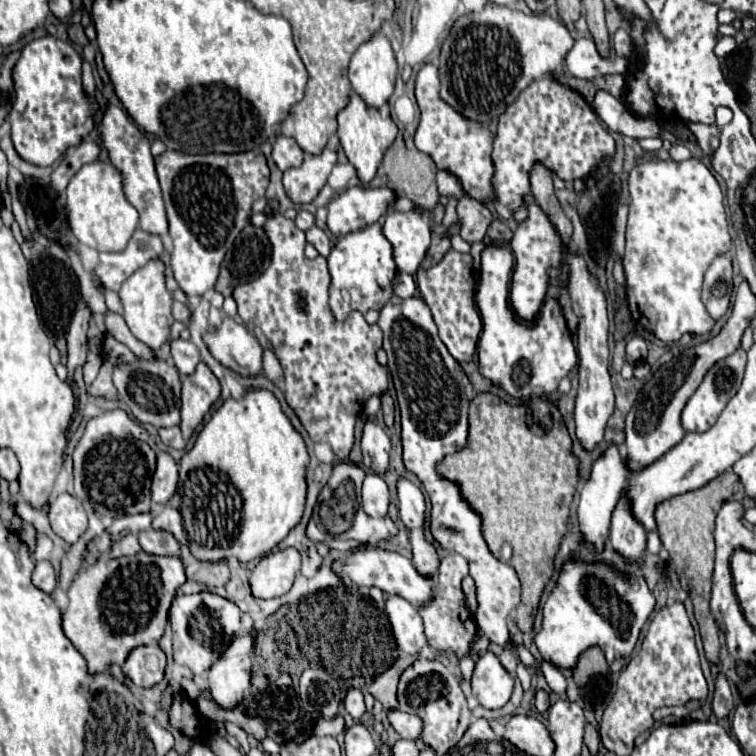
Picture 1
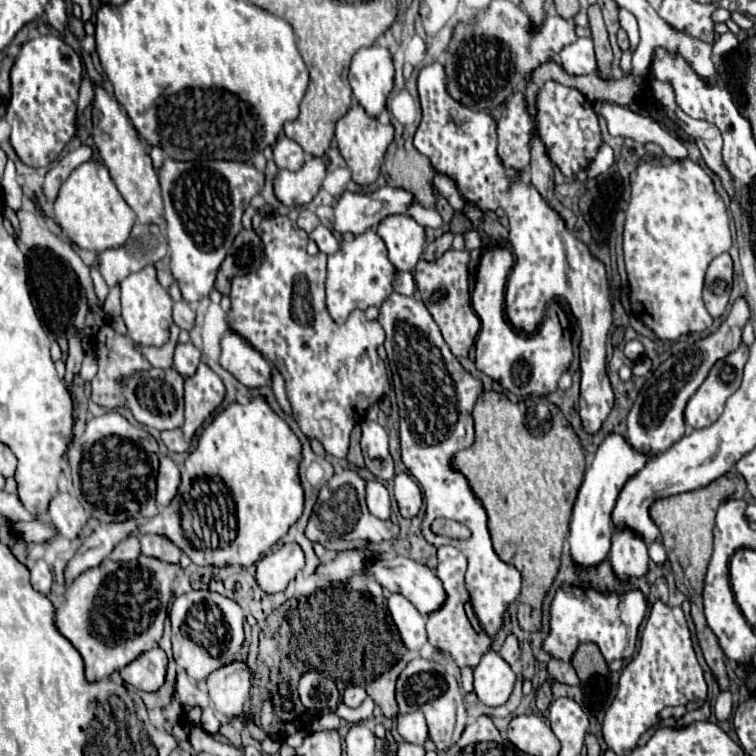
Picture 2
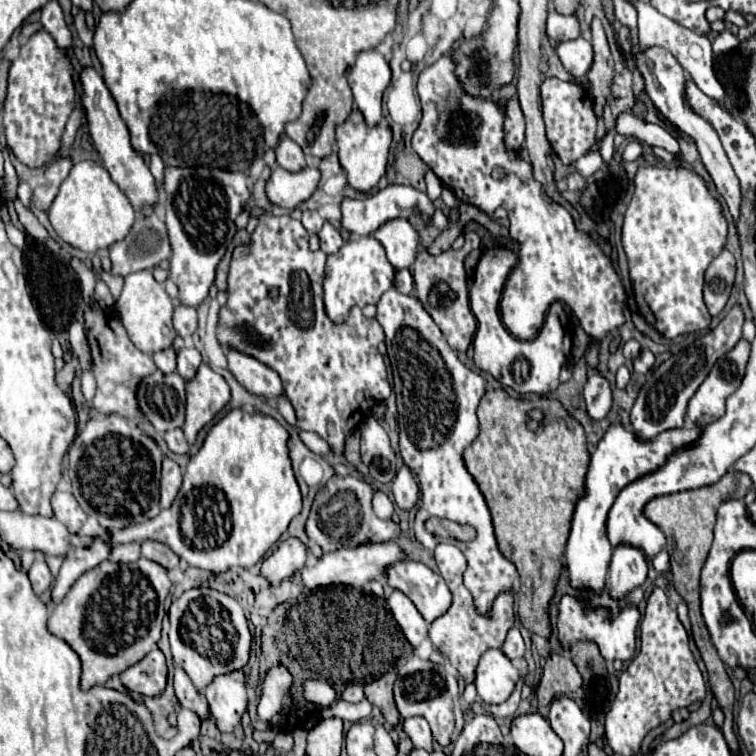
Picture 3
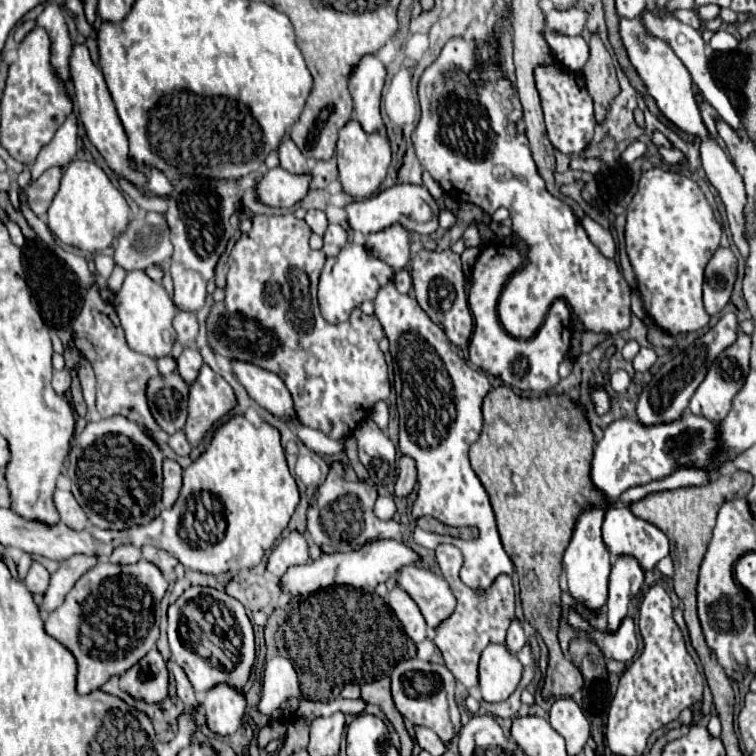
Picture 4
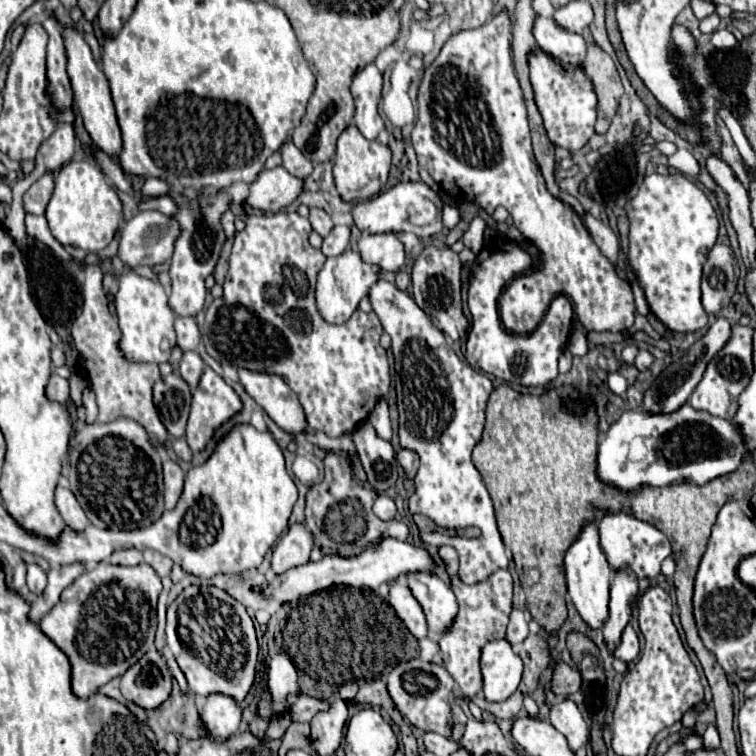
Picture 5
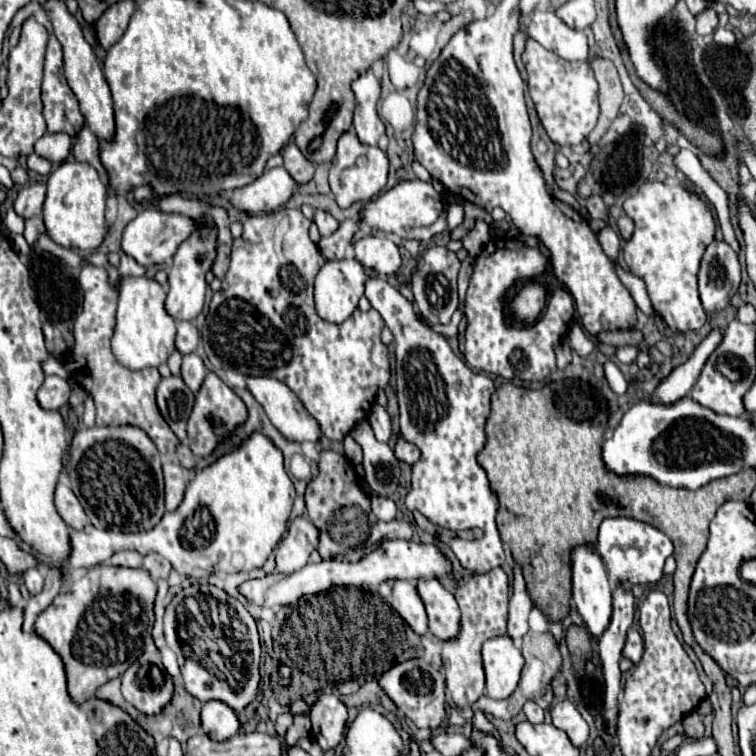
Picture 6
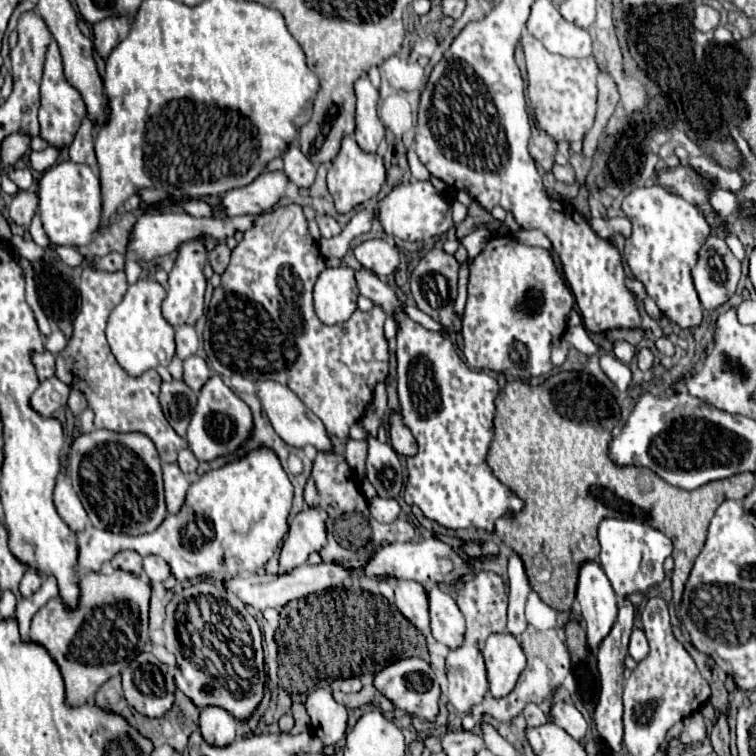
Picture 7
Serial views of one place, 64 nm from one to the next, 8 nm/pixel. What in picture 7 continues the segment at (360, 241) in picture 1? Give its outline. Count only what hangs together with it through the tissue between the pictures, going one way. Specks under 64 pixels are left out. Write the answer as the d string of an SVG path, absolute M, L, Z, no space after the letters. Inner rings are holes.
M326 268L314 284L314 310L324 324L346 322L356 310L358 286L354 268Z

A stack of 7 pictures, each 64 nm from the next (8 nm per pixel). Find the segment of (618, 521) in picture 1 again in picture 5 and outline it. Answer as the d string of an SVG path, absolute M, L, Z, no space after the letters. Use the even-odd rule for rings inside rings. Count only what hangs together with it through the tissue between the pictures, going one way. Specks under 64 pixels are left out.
M630 570L614 572L614 580L610 586L610 616L604 624L604 642L610 656L616 644L620 644L620 636L632 618L636 594L638 594L638 578Z

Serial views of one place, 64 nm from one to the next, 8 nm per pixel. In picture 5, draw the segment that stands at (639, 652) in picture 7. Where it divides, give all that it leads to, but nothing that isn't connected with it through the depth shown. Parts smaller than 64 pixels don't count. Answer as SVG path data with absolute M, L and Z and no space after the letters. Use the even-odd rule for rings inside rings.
M626 626L624 634L622 634L622 642L620 646L614 650L614 658L620 658L624 662L632 662L640 652L640 642L638 642L638 634L632 630L632 626Z

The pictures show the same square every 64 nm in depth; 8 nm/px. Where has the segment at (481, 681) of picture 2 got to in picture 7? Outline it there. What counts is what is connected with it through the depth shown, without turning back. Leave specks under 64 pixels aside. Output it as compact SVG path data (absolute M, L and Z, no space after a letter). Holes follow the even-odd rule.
M510 632L492 634L486 640L482 654L488 668L490 694L496 698L508 696L526 666L526 656L518 640Z

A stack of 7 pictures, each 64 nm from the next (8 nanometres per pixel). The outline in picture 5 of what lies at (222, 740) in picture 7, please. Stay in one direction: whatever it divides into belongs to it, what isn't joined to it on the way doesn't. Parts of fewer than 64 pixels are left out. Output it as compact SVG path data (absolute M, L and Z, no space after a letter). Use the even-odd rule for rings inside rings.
M212 694L206 698L200 718L202 718L208 734L224 740L238 732L242 710L232 698L222 696L222 694Z

